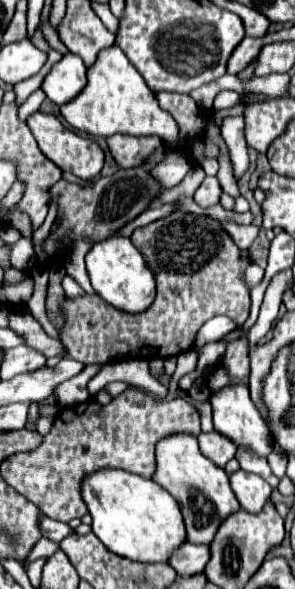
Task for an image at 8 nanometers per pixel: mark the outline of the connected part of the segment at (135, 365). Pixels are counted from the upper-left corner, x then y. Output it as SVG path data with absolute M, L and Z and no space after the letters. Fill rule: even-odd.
M122 359L122 361L106 363L102 367L102 371L88 381L87 388L90 395L94 395L106 383L114 381L126 381L132 387L138 387L146 393L152 393L158 399L166 399L170 395L170 389L166 385L158 383L154 377L150 377L146 361L140 361L140 359Z

